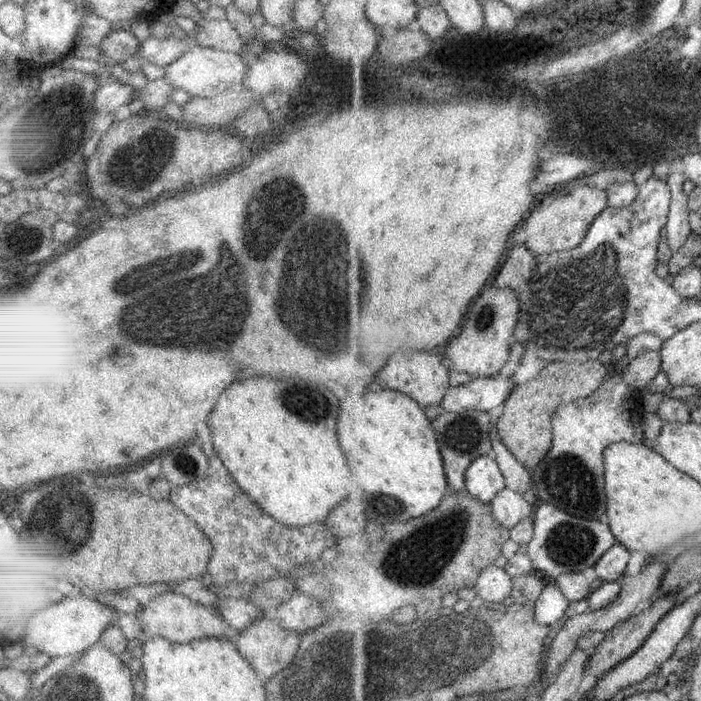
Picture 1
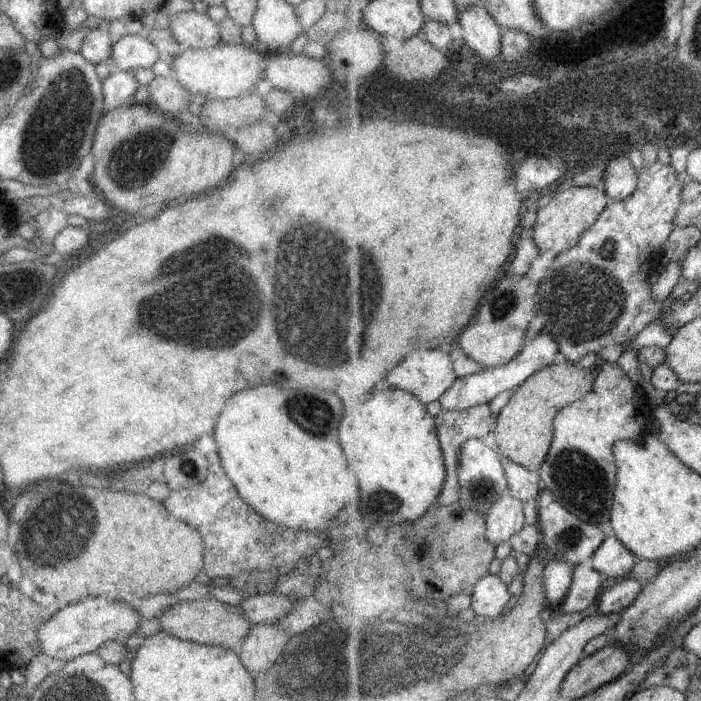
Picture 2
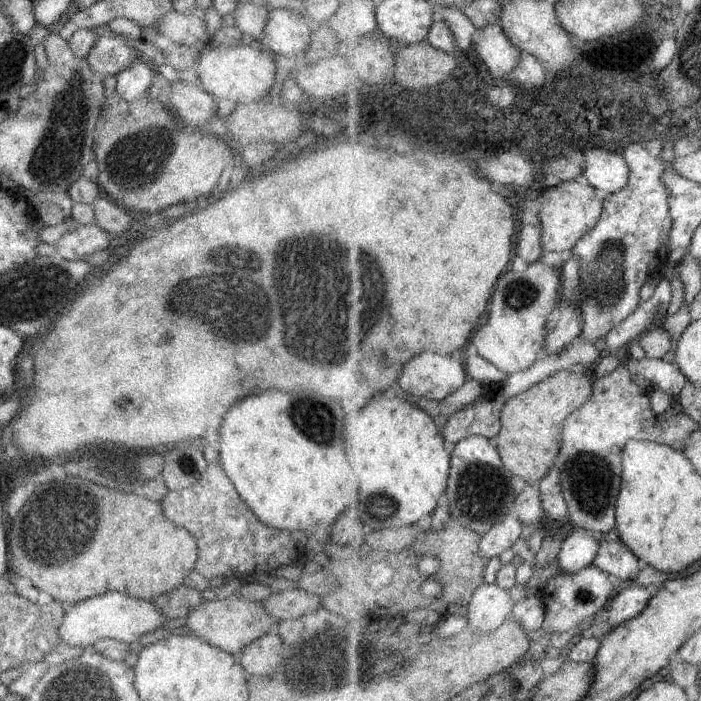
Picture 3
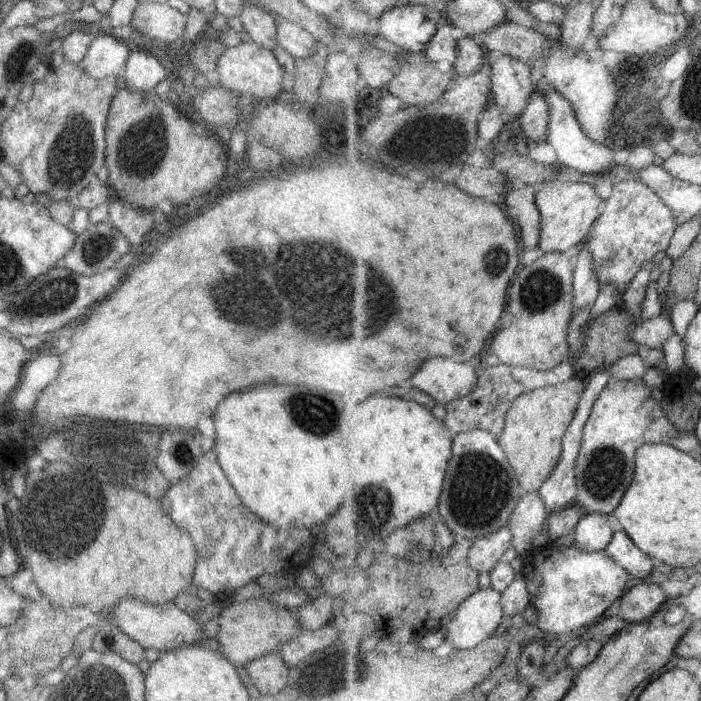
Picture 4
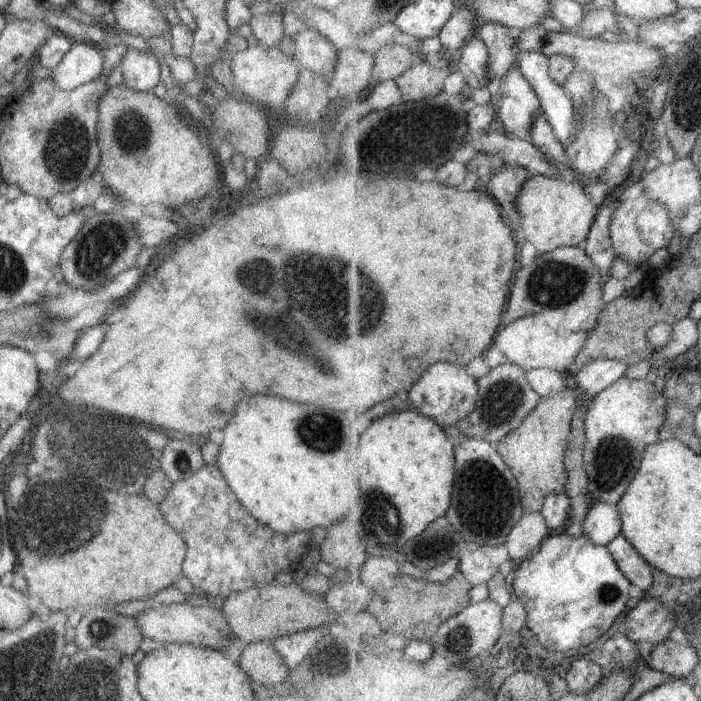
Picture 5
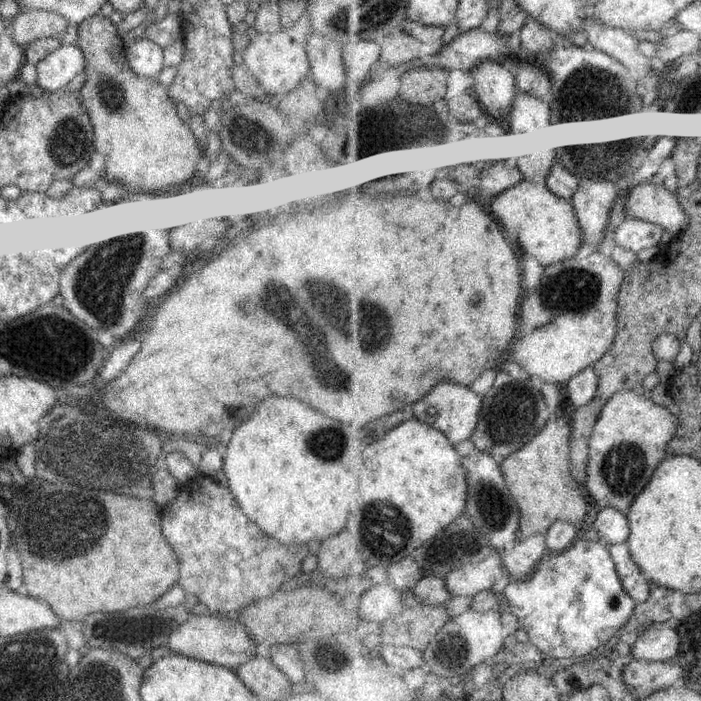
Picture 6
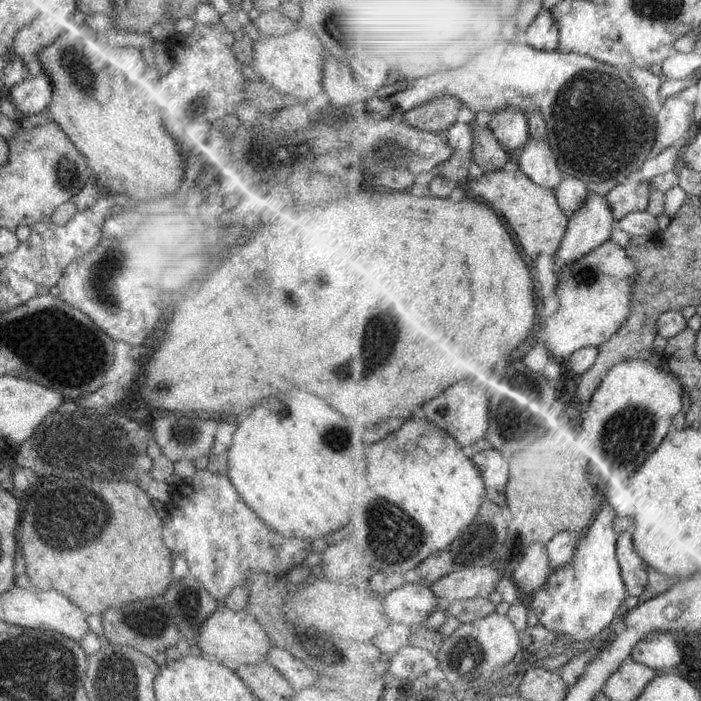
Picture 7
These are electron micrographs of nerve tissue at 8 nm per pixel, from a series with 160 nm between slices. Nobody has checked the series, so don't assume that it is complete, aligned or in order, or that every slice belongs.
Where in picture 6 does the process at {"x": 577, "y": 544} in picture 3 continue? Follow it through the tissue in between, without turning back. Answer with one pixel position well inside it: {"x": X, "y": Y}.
{"x": 613, "y": 526}

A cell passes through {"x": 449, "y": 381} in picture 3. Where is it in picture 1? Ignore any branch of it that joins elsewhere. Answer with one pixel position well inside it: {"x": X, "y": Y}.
{"x": 425, "y": 377}

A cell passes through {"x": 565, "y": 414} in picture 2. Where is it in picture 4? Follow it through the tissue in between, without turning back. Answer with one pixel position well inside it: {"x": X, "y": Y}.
{"x": 628, "y": 415}

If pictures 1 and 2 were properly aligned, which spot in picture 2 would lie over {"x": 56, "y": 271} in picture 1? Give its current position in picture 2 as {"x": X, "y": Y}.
{"x": 61, "y": 272}

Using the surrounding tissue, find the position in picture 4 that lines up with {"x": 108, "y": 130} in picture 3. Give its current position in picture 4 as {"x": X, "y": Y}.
{"x": 113, "y": 130}

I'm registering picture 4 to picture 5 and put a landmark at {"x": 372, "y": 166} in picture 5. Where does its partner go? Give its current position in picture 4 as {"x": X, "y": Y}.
{"x": 375, "y": 173}

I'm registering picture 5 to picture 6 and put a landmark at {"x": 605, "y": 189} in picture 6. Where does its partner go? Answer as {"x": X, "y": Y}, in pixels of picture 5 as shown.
{"x": 604, "y": 180}

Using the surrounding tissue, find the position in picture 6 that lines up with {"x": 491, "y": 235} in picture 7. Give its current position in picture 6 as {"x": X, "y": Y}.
{"x": 493, "y": 247}

